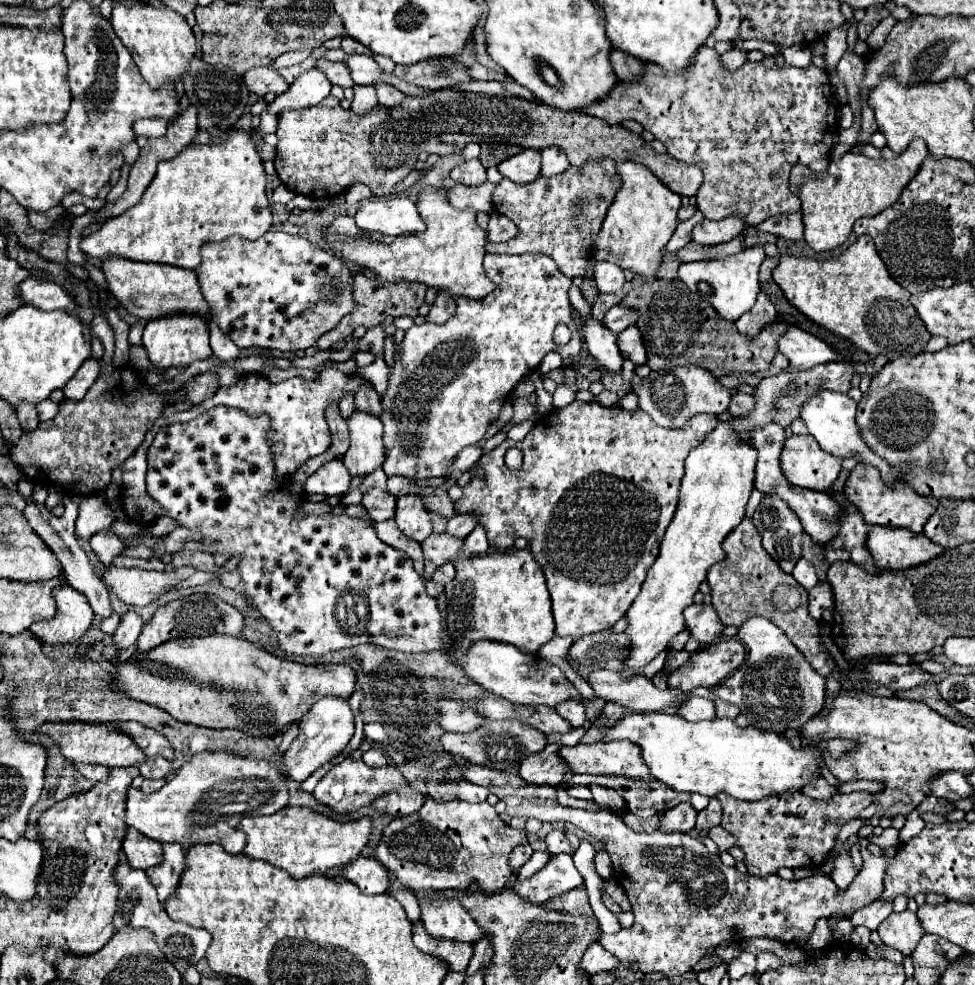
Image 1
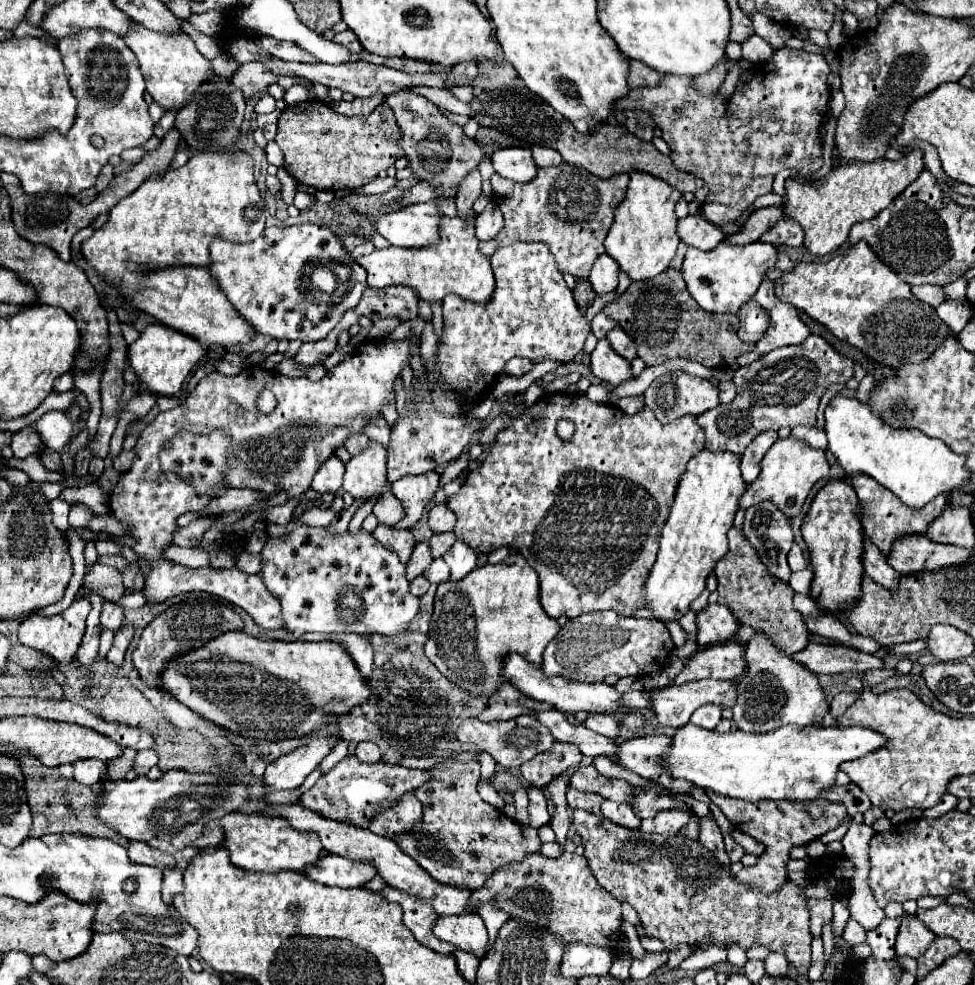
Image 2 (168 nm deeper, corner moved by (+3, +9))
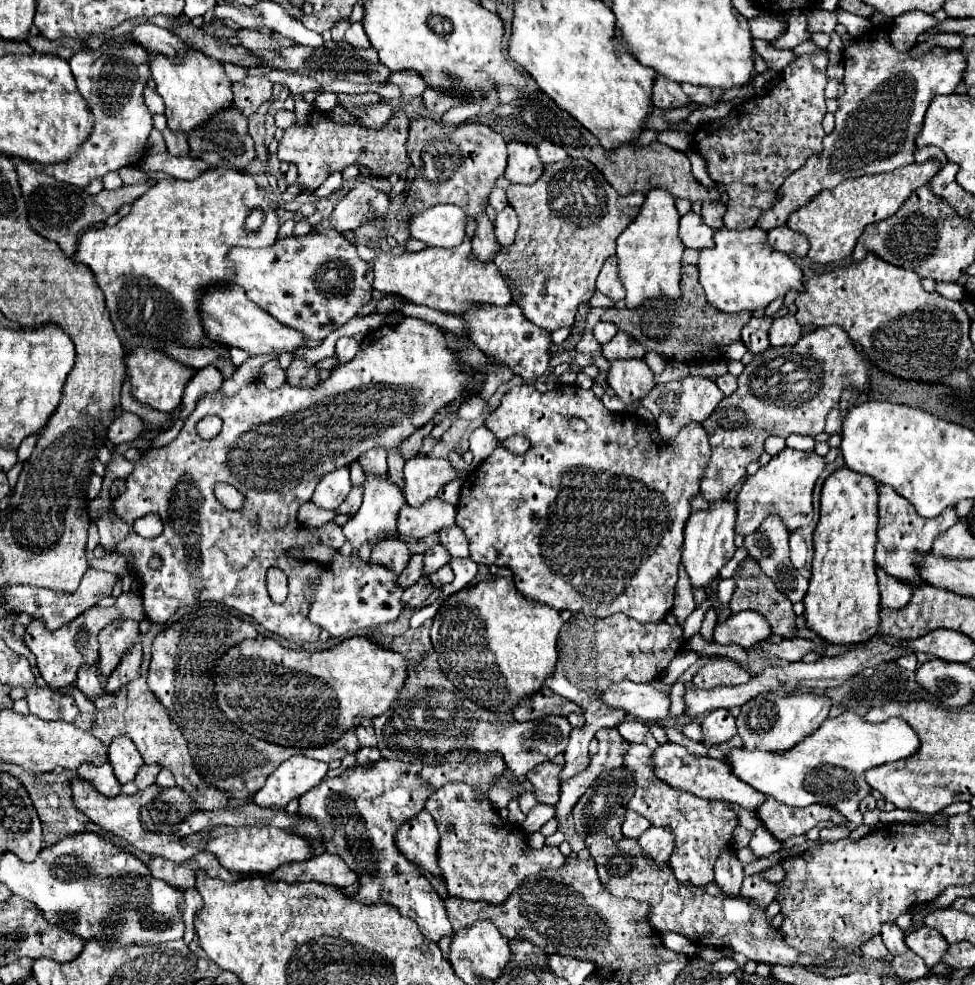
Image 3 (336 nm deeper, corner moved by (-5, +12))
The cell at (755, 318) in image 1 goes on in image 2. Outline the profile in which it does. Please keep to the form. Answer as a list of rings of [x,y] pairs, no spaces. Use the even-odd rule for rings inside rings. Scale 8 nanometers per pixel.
[[[749,299],[739,309],[737,317],[739,317],[737,335],[741,337],[741,341],[747,341],[747,343],[757,343],[769,325],[769,313],[755,299]]]

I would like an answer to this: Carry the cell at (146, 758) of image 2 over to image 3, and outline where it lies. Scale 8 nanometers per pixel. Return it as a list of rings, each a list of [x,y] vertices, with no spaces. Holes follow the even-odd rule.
[[[143,766],[141,770],[139,770],[139,774],[135,776],[135,786],[137,786],[137,790],[145,790],[147,786],[151,786],[151,784],[155,784],[155,778],[157,778],[157,774],[159,774],[159,766]]]

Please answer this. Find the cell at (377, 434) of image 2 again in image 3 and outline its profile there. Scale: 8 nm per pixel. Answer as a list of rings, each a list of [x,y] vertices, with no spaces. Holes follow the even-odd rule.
[[[397,448],[387,452],[387,462],[389,462],[389,480],[393,484],[397,484],[399,490],[403,490],[403,464],[405,464],[405,460],[397,452]]]

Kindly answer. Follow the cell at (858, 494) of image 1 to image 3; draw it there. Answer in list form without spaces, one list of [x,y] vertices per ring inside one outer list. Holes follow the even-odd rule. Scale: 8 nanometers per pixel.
[[[879,484],[879,528],[877,528],[877,544],[875,544],[875,564],[885,570],[889,576],[909,584],[909,586],[919,586],[923,580],[919,576],[919,562],[921,558],[931,552],[933,540],[949,530],[957,522],[957,514],[953,508],[945,510],[937,518],[921,518],[905,498],[901,498],[893,488]]]

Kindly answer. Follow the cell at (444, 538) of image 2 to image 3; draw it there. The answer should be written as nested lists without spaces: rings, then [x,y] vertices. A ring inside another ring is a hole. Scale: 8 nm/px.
[[[441,544],[431,546],[425,554],[423,554],[425,562],[423,562],[423,576],[433,574],[435,570],[439,570],[441,566],[449,564],[449,554],[445,554],[445,548]]]

